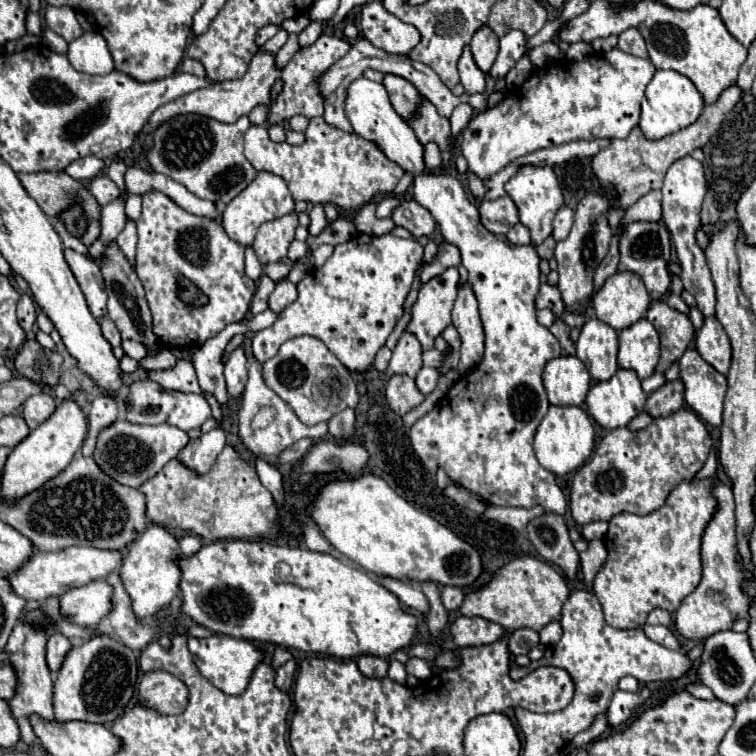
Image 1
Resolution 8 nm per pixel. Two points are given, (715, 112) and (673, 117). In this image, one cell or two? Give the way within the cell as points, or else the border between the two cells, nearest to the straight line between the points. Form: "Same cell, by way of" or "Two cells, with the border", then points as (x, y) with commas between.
Two cells, with the border (639, 126), (646, 139), (662, 139), (662, 137), (667, 137), (694, 123), (702, 114), (705, 104)

